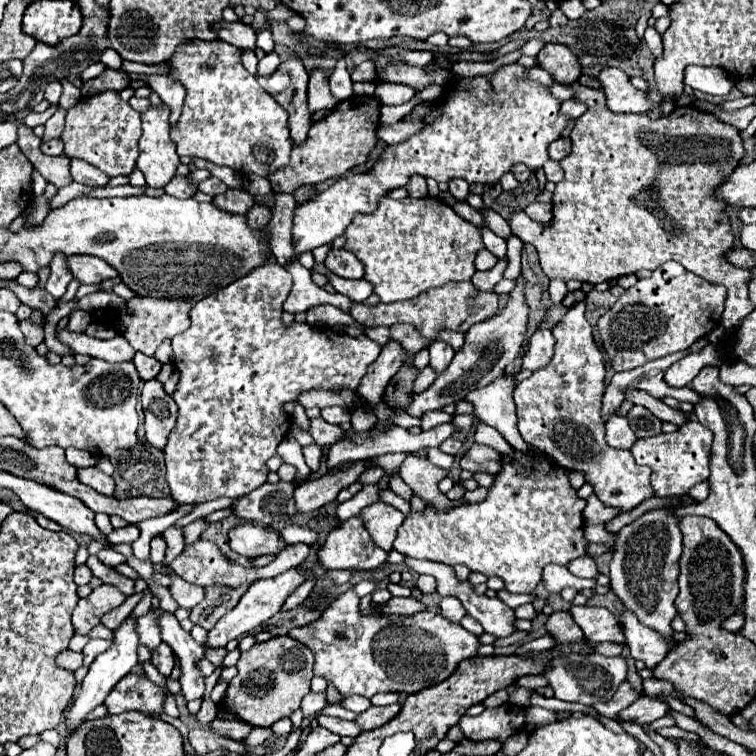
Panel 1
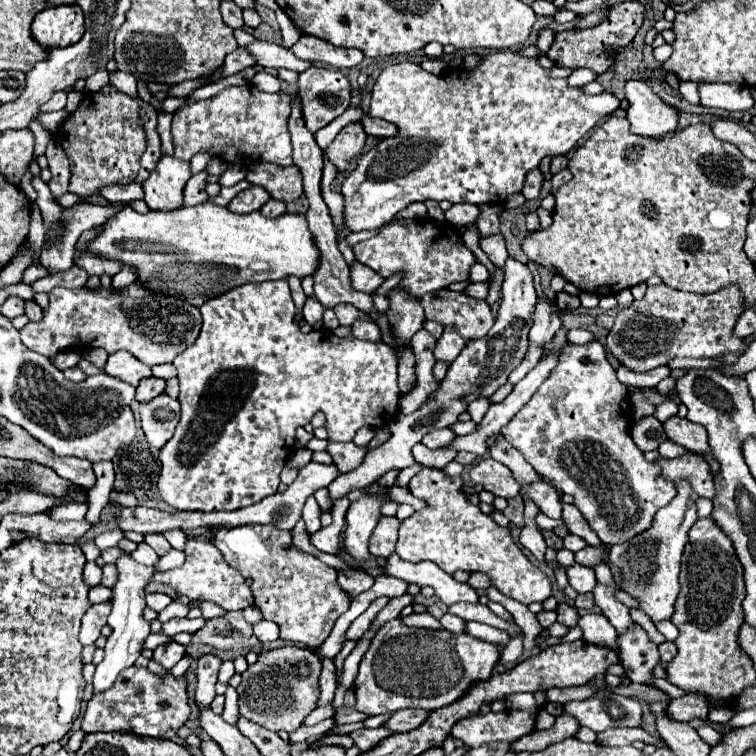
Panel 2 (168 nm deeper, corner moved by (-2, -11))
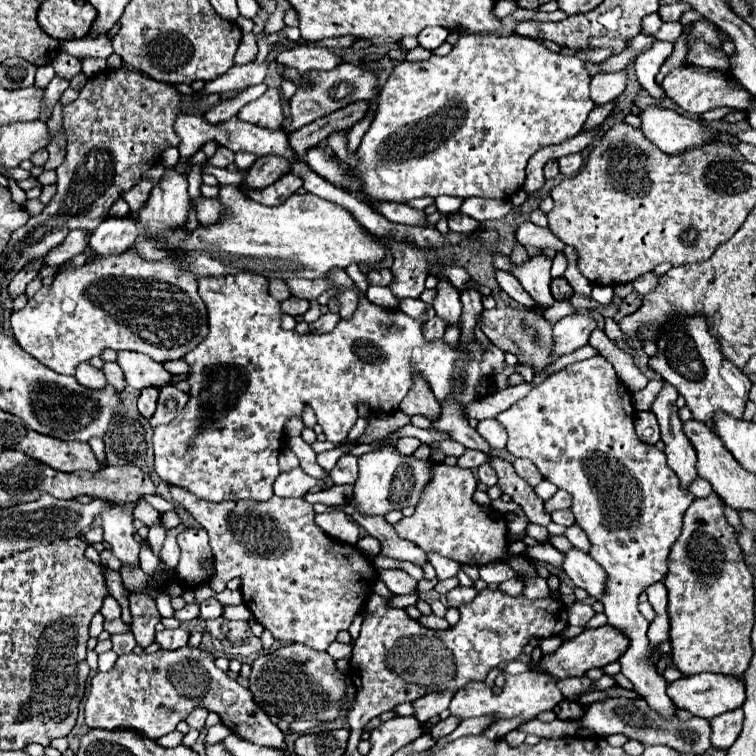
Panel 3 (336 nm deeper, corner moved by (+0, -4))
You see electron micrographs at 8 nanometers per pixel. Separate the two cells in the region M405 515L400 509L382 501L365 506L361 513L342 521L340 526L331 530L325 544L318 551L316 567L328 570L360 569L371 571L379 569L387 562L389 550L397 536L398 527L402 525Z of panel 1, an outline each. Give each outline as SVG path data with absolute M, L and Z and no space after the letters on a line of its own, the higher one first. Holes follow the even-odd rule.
M379 501L365 506L361 510L361 516L372 541L387 553L392 550L398 527L405 518L400 509Z
M361 513L342 521L331 530L318 551L316 567L328 570L379 569L387 562L388 553L379 548L365 526Z

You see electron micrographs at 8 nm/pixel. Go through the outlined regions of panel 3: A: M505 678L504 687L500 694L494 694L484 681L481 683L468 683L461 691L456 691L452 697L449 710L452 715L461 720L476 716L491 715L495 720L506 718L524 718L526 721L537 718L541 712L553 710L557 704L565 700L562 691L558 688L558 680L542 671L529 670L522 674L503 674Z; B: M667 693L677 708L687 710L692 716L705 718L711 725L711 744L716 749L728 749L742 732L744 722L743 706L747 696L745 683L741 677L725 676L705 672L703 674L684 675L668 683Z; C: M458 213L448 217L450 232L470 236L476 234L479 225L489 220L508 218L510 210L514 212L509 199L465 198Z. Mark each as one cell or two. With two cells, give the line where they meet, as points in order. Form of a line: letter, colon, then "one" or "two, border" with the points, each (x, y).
A: one
B: two, border (740, 708), (719, 713), (709, 721)
C: two, border (458, 212), (465, 213), (481, 222)

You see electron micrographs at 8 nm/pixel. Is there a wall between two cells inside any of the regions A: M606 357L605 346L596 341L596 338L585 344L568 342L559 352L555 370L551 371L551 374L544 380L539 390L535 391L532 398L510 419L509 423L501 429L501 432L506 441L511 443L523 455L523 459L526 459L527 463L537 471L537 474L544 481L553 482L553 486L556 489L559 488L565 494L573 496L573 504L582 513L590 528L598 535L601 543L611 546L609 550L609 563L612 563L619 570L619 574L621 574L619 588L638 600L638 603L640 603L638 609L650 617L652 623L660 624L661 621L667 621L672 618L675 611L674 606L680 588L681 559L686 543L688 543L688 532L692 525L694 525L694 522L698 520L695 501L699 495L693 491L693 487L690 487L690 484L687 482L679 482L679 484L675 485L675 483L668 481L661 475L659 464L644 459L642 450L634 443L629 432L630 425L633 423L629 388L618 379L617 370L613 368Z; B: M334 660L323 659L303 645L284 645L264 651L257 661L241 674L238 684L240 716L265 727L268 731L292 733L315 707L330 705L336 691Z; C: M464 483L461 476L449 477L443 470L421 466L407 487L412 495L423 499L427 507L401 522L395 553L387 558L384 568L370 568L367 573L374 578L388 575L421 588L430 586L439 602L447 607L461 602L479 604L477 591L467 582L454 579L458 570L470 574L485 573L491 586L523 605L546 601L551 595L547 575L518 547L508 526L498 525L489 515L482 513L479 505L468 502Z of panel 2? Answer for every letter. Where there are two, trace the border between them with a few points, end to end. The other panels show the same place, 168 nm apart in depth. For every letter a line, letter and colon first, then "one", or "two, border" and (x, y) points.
A: two, border (676, 485), (671, 501), (653, 515), (643, 530), (611, 546)
B: two, border (322, 660), (318, 683), (316, 706)
C: two, border (395, 553), (404, 560), (412, 562), (431, 560), (452, 576)

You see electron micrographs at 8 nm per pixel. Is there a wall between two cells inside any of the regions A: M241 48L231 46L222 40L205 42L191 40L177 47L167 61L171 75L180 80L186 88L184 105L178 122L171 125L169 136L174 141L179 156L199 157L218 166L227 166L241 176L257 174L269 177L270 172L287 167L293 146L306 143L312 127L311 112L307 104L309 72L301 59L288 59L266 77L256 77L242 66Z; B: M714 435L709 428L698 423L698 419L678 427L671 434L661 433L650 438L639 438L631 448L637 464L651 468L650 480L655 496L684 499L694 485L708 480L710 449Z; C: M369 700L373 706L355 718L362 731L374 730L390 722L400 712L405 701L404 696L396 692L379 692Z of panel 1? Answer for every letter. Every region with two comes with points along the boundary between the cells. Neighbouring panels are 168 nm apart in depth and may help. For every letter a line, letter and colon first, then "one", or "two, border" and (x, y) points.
A: two, border (257, 77), (259, 85), (286, 112), (290, 139), (295, 144)
B: one
C: two, border (400, 694), (399, 698), (393, 703), (373, 706)

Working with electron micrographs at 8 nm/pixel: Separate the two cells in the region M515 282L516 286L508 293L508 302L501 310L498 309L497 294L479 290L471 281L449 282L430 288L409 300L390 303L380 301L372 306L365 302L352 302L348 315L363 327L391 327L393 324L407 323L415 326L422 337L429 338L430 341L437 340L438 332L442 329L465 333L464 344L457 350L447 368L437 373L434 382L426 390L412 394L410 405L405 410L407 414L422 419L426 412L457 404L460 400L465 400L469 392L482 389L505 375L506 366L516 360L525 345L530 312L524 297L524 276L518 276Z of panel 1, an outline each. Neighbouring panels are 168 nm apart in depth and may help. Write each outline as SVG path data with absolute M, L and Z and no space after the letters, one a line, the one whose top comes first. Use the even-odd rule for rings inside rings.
M518 276L515 282L516 286L508 293L508 302L504 308L495 312L491 318L470 327L465 332L464 344L457 350L447 368L437 373L434 382L426 390L412 394L410 405L407 405L405 410L407 414L422 419L426 412L442 410L445 406L457 404L460 400L465 400L469 392L482 389L505 375L506 366L516 360L525 345L530 312L524 297L524 276Z
M471 281L449 282L440 287L430 288L409 300L390 303L380 301L372 306L365 302L352 302L348 315L363 327L391 327L398 323L411 324L422 333L422 337L434 341L437 340L438 332L442 329L465 333L474 324L483 322L498 312L498 295L494 292L484 292L476 287Z

